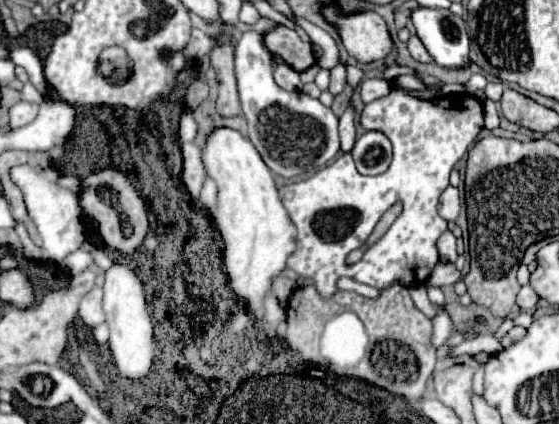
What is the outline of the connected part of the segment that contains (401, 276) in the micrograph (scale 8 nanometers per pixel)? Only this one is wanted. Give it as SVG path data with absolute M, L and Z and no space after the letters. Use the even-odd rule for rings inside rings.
M391 86L389 94L377 100L393 100L393 166L389 166L387 172L379 176L361 176L355 170L351 156L341 154L333 164L325 166L311 178L301 180L299 184L279 188L283 206L287 208L287 214L297 228L297 250L289 256L287 266L293 268L299 276L311 276L315 280L315 288L323 296L331 296L337 290L335 282L339 276L349 276L361 284L369 284L379 290L387 288L387 284L393 282L413 286L423 284L427 280L427 276L439 260L435 240L447 230L447 222L437 212L439 196L449 186L449 176L455 164L467 156L469 146L475 144L479 132L485 128L483 104L471 94L457 94L457 102L445 96L423 100L415 96L413 90ZM397 202L403 204L403 212L391 224L387 234L381 240L377 240L357 264L347 264L349 252L359 248L369 238L381 216Z

